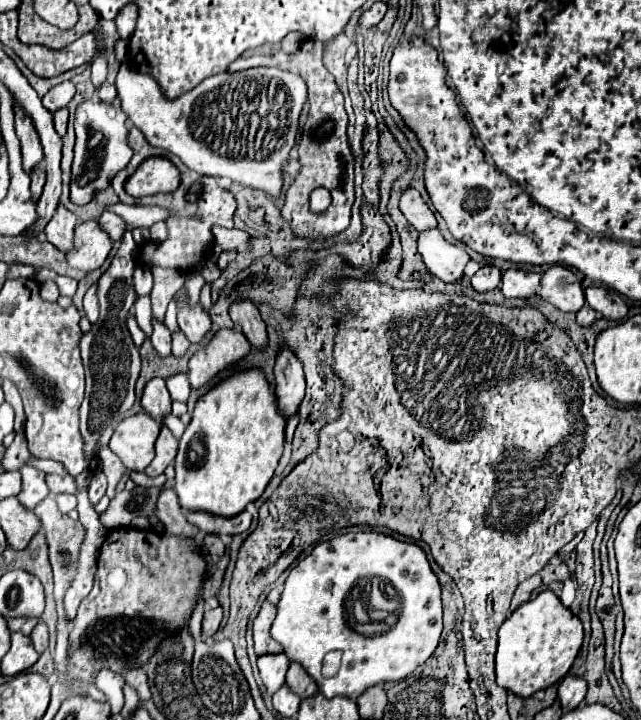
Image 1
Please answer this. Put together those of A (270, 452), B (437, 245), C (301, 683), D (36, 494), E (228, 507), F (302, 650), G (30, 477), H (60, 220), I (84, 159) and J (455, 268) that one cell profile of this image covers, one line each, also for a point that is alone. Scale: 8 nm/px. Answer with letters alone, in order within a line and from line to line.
A E
B J
C
D G
F
H
I

